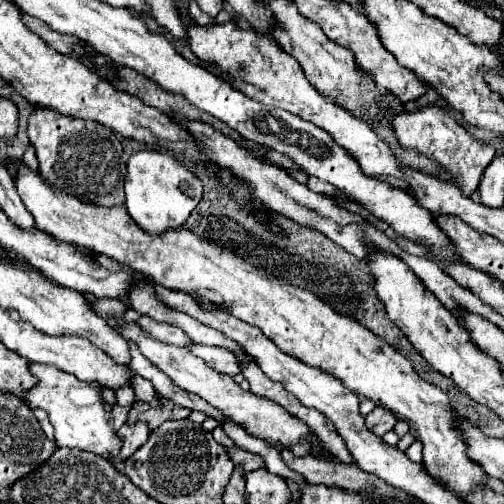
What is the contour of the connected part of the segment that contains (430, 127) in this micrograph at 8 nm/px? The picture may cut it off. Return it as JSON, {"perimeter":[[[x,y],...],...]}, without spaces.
{"perimeter":[[[434,104],[424,106],[420,110],[416,110],[416,112],[398,114],[394,118],[394,130],[396,130],[396,138],[398,138],[400,146],[414,148],[424,156],[434,158],[440,166],[446,168],[446,172],[450,172],[450,176],[454,176],[454,184],[466,196],[470,196],[478,188],[482,172],[486,170],[486,166],[496,156],[496,150],[490,144],[474,138],[464,126],[460,126],[450,116],[450,112],[446,112],[444,108],[434,106]]]}

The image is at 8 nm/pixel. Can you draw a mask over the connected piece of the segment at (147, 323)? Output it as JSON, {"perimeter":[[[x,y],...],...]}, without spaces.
{"perimeter":[[[142,316],[138,320],[138,324],[144,324],[144,328],[148,328],[148,332],[152,332],[152,336],[156,336],[158,340],[168,340],[168,344],[176,344],[180,348],[190,348],[194,344],[184,330],[180,330],[180,328],[176,328],[172,324],[156,322],[156,320],[148,318],[148,316]]]}

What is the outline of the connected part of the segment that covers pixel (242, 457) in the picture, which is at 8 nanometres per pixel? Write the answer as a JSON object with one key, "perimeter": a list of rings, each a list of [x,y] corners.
{"perimeter":[[[228,448],[228,452],[230,452],[230,456],[232,456],[232,462],[238,464],[238,466],[242,466],[246,472],[260,470],[260,468],[266,466],[264,460],[262,460],[262,456],[252,454],[252,452],[248,452],[248,450],[242,450],[242,448]]]}

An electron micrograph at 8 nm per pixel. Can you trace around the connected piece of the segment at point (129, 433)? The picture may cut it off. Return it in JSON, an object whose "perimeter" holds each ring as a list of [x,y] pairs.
{"perimeter":[[[124,424],[120,430],[118,430],[118,436],[120,436],[120,440],[124,442],[124,446],[122,446],[122,452],[120,452],[120,456],[116,458],[116,460],[112,460],[114,462],[114,466],[120,466],[126,458],[130,458],[146,440],[148,440],[148,436],[150,436],[150,428],[148,428],[148,424]]]}

